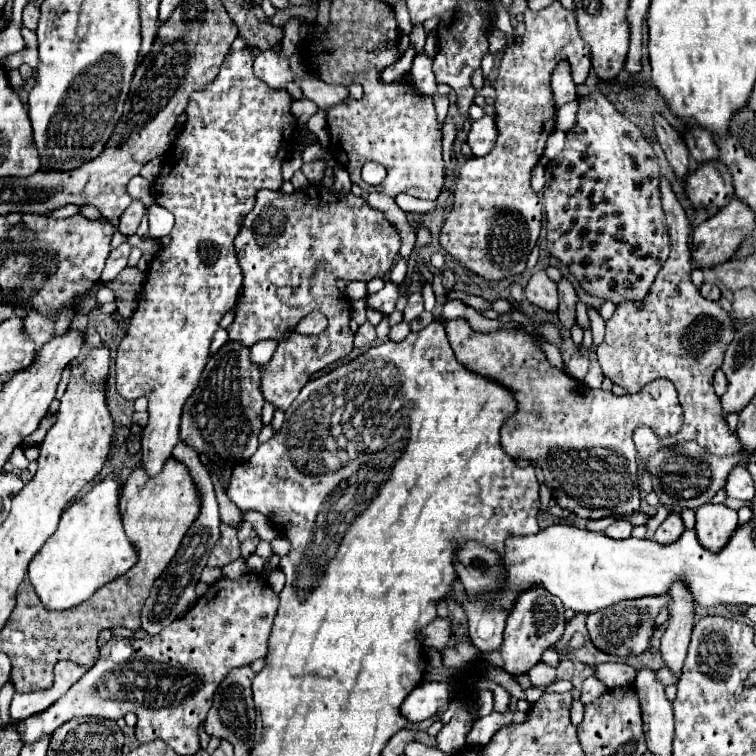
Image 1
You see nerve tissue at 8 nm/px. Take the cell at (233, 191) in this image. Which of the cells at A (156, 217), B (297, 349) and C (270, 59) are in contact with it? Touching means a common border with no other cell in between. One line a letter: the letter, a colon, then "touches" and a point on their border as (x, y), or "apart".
A: touches (171, 213)
B: touches (239, 230)
C: touches (262, 79)

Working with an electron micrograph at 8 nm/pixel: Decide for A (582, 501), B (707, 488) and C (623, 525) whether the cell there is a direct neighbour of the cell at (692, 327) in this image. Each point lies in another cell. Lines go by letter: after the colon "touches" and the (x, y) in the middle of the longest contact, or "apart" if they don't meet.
A: touches (655, 432)
B: touches (699, 445)
C: apart

